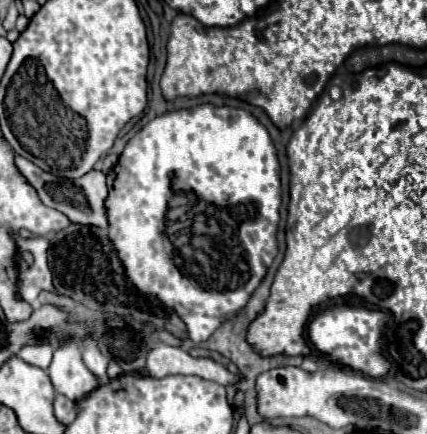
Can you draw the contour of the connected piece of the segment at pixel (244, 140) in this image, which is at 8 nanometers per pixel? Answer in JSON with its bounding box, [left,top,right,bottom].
[105,104,281,342]

